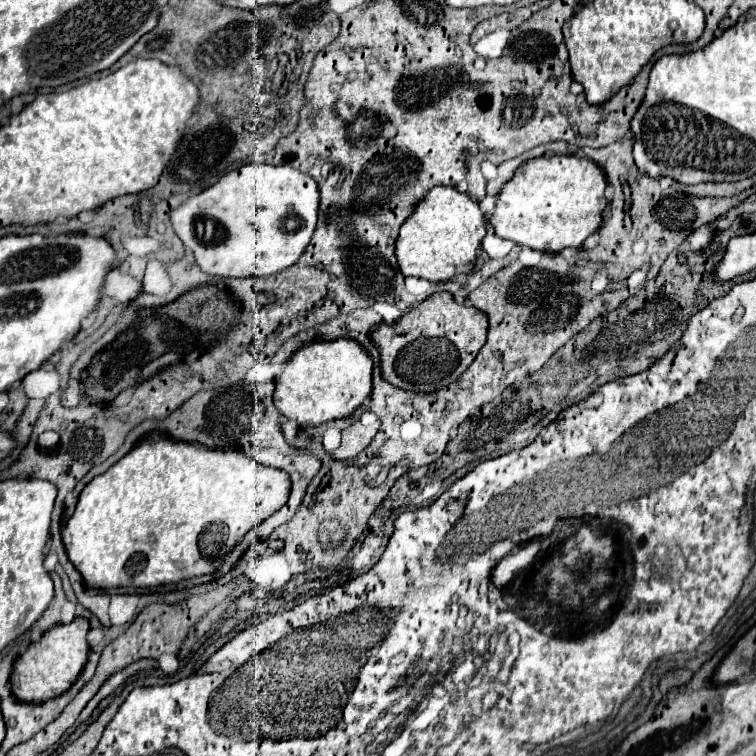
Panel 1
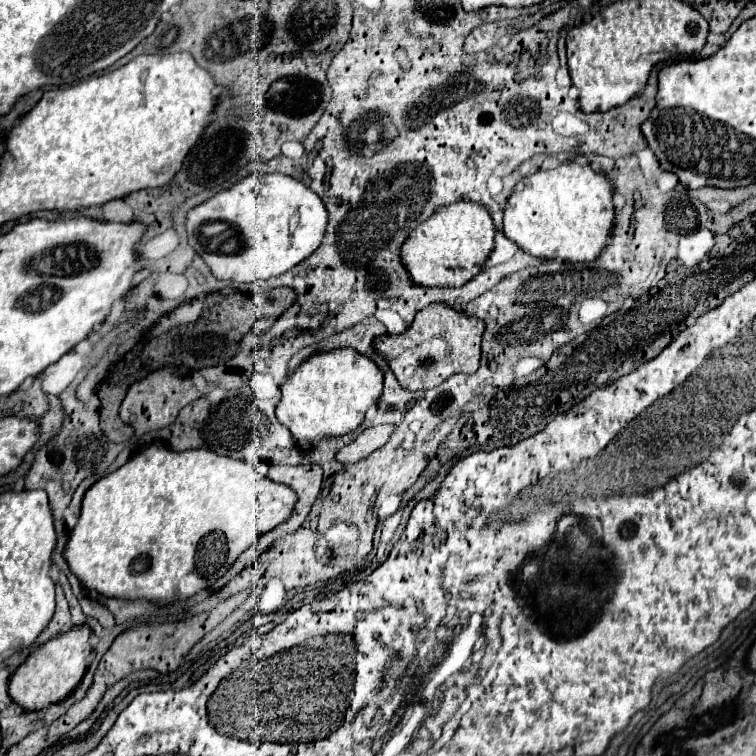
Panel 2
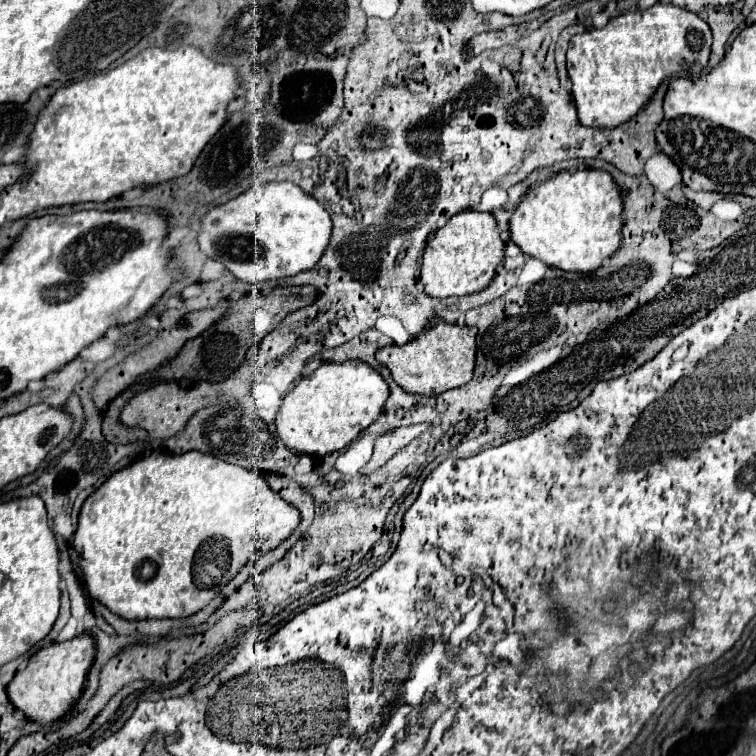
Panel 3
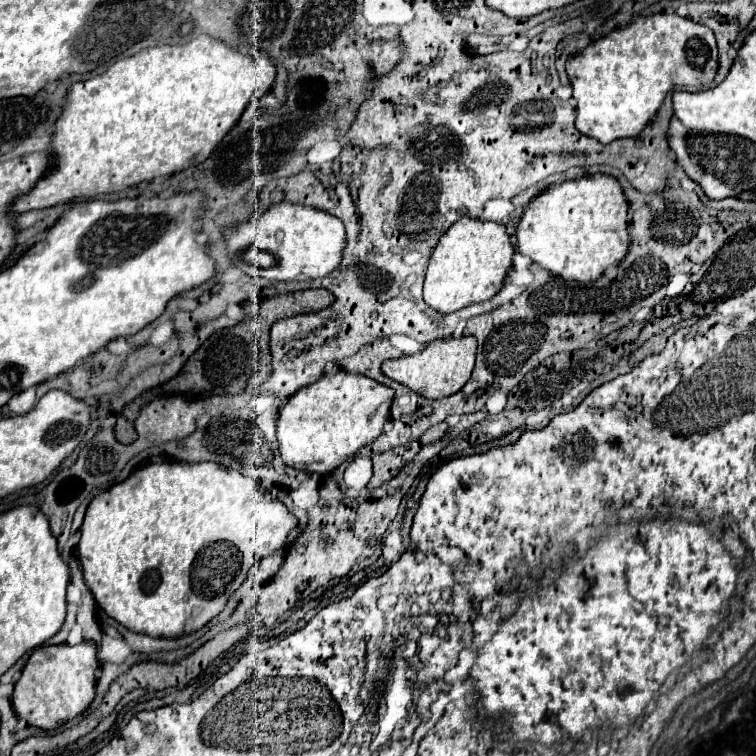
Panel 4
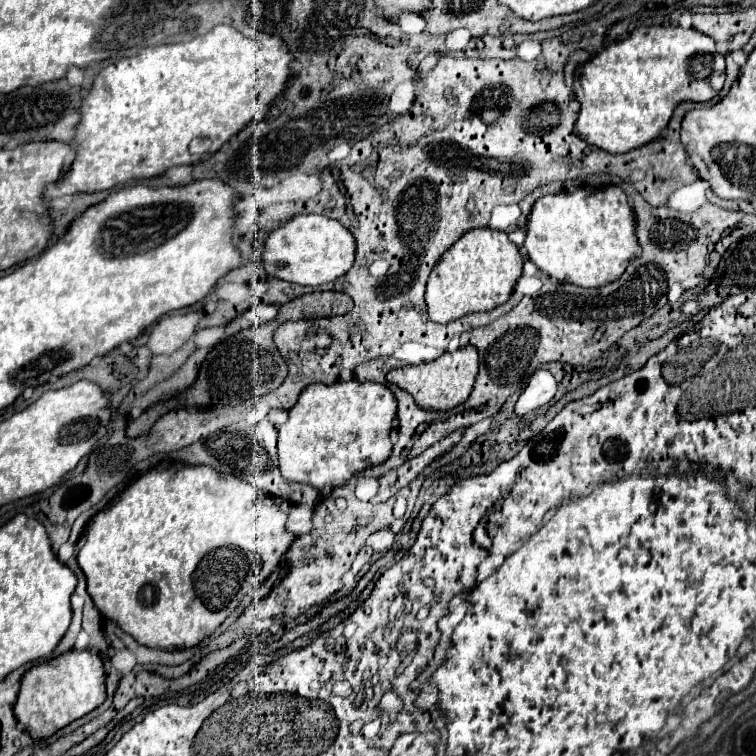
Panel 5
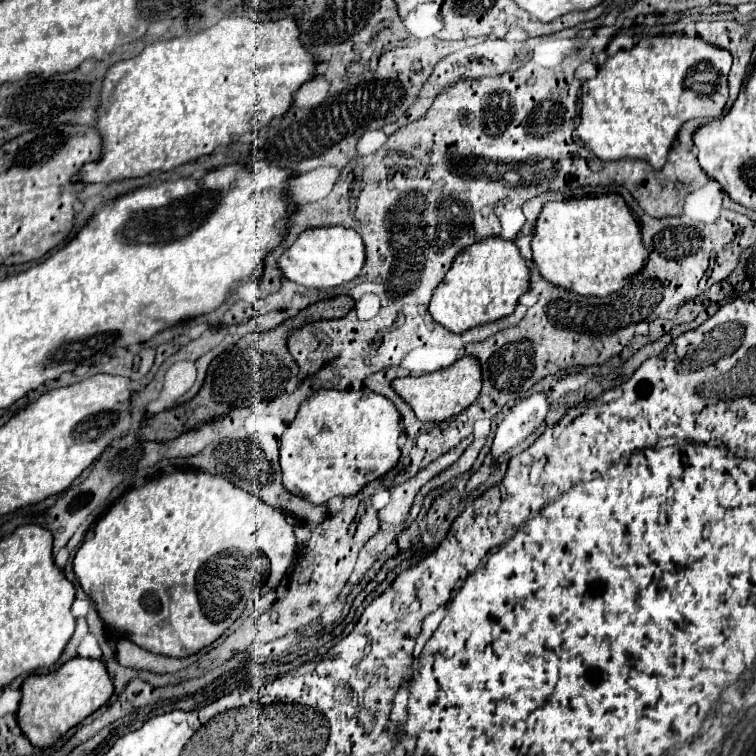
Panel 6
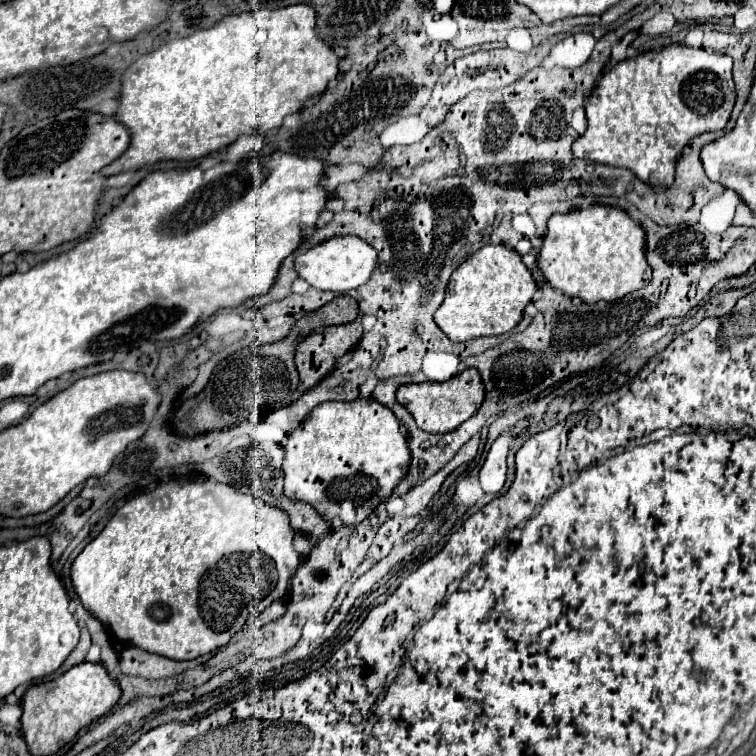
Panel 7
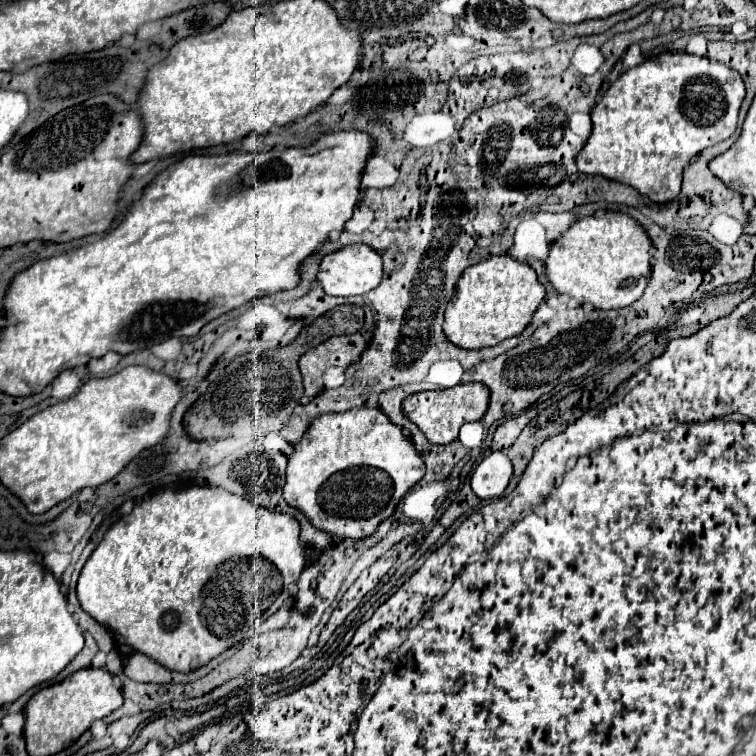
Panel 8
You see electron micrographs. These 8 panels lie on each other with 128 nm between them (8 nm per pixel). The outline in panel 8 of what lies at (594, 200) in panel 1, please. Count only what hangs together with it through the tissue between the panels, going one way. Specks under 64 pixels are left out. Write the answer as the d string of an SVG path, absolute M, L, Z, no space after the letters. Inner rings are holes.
M608 210L604 216L578 218L556 242L544 262L548 280L560 294L588 302L594 308L624 308L638 300L650 276L650 238L626 212Z

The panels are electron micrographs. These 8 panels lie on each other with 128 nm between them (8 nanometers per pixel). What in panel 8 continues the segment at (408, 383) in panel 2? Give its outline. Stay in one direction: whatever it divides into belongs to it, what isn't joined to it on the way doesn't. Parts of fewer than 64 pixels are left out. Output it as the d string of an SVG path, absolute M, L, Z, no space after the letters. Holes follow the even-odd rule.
M472 382L472 384L456 384L444 390L410 394L402 402L402 410L424 432L428 440L432 440L434 444L448 444L452 440L458 440L458 430L462 428L462 424L480 420L484 416L488 402L490 402L488 388L484 384Z

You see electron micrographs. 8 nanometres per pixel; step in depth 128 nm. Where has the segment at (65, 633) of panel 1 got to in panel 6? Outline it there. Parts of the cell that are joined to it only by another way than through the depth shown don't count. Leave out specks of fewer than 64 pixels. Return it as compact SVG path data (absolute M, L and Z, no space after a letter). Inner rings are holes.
M76 656L64 662L58 670L48 674L30 674L22 682L22 700L16 712L18 726L28 736L32 746L48 748L72 726L80 724L86 716L104 706L114 692L112 680L102 660Z

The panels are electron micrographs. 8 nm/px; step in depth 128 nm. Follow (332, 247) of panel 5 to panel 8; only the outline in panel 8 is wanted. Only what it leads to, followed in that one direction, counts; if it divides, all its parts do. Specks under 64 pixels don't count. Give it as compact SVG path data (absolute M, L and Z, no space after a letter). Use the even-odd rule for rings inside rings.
M350 244L350 246L336 250L336 252L322 256L316 280L324 288L324 292L330 296L366 294L372 288L376 288L382 280L382 258L374 248L370 248L366 244Z

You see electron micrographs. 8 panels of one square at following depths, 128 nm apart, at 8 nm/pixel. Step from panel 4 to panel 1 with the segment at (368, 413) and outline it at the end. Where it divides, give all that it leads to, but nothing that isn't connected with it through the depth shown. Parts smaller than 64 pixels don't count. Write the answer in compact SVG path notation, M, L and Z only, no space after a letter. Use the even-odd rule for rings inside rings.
M340 338L340 340L312 340L304 344L300 350L292 354L292 358L284 364L282 374L276 378L274 390L274 406L290 420L296 420L300 428L320 426L328 420L346 418L352 414L372 392L372 358L368 352L356 344L356 340Z

